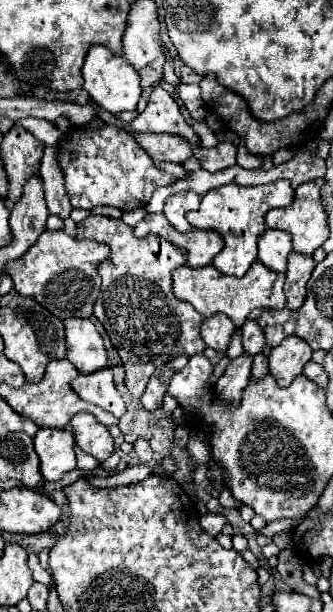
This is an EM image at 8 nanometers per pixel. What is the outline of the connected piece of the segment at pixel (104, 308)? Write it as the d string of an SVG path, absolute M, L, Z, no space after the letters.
M87 216L77 226L77 238L91 238L111 246L109 258L97 264L103 284L93 314L119 350L129 392L133 398L141 398L157 368L163 368L181 354L193 356L205 350L205 342L199 336L203 316L191 304L177 300L171 292L171 272L187 262L187 252L159 236L135 238L131 226L107 216Z

